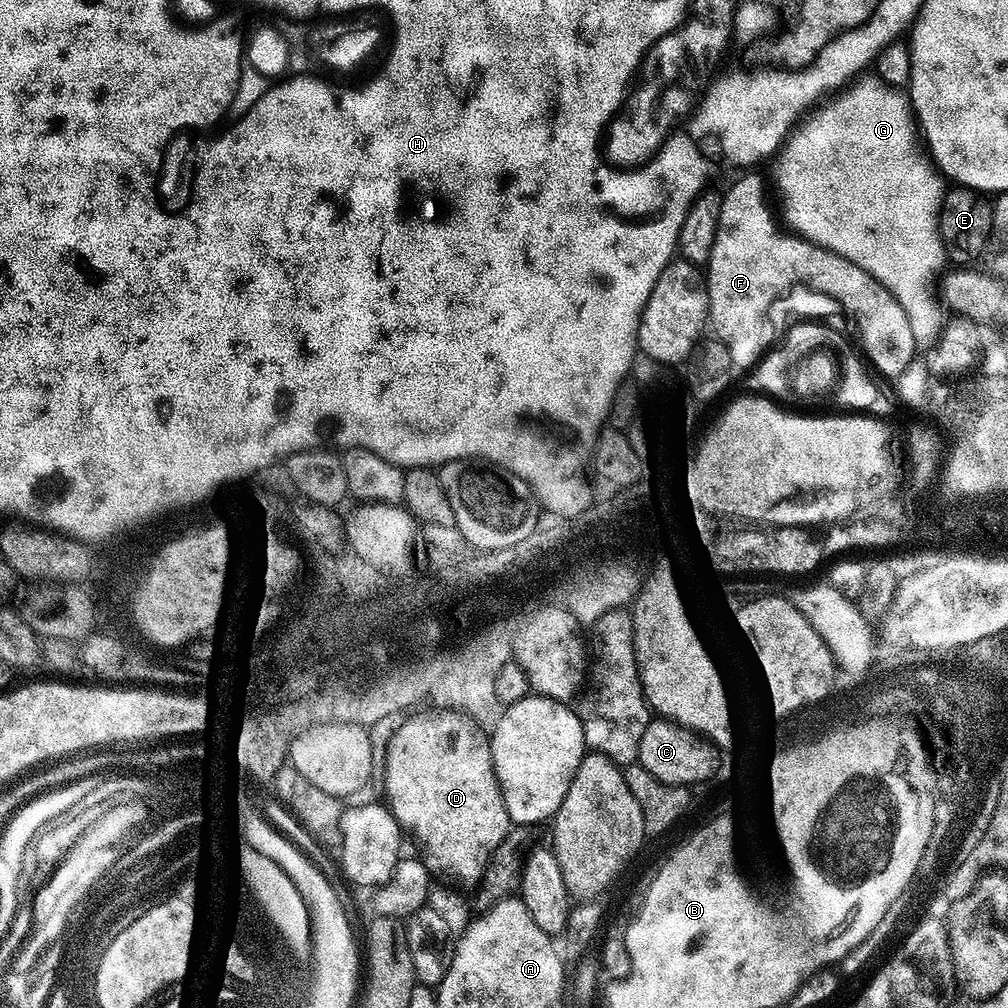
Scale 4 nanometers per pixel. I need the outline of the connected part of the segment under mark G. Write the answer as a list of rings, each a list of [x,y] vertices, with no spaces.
[[[868,74],[853,79],[844,88],[846,89],[845,92],[842,92],[843,90],[837,91],[835,93],[837,96],[833,100],[826,101],[824,108],[810,113],[804,121],[801,119],[788,132],[783,143],[780,144],[774,156],[776,165],[772,168],[772,176],[776,179],[776,192],[780,195],[780,212],[784,215],[785,222],[793,228],[791,231],[797,237],[809,240],[811,244],[817,244],[820,248],[825,248],[827,252],[833,252],[850,262],[854,262],[854,266],[866,270],[866,274],[874,277],[896,299],[898,306],[905,312],[910,324],[910,334],[913,335],[917,345],[936,344],[944,332],[942,330],[944,328],[945,309],[942,307],[942,300],[937,289],[935,292],[932,287],[935,284],[937,287],[938,277],[945,271],[944,264],[946,265],[944,243],[940,237],[940,207],[944,201],[946,180],[940,169],[933,164],[931,155],[922,143],[922,136],[918,131],[916,118],[912,111],[912,102],[907,91],[901,90],[895,84],[888,84],[875,74],[866,75]]]

